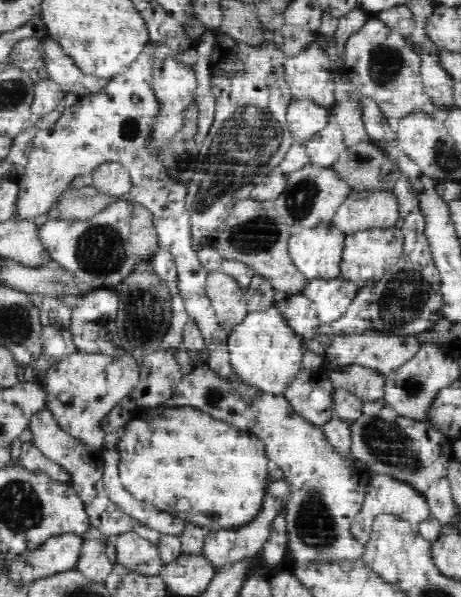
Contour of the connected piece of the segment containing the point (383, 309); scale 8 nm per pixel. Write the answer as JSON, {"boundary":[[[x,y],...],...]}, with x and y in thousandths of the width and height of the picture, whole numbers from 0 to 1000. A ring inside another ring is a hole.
{"boundary":[[[876,295],[859,302],[850,325],[859,328],[863,360],[876,367],[870,380],[872,395],[876,395],[874,424],[868,430],[863,444],[846,449],[824,471],[818,471],[809,481],[779,482],[768,501],[759,506],[755,518],[725,538],[692,539],[690,548],[681,548],[681,561],[685,564],[703,563],[757,563],[790,559],[824,559],[846,563],[900,563],[913,554],[928,553],[937,548],[941,538],[957,534],[954,511],[961,504],[952,491],[952,454],[939,437],[939,427],[931,415],[928,399],[920,392],[922,374],[920,362],[907,347],[902,322],[894,318],[889,305]]]}

